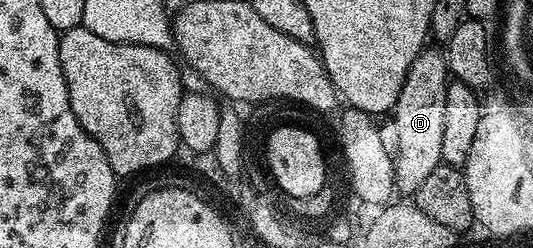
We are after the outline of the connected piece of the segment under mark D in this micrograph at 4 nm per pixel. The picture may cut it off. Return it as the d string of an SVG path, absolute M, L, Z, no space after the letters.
M432 45L422 47L407 69L403 89L391 112L391 122L399 136L399 149L393 156L393 181L402 196L413 197L423 185L427 175L442 164L443 153L443 108L445 89L451 82L449 60L446 52Z

